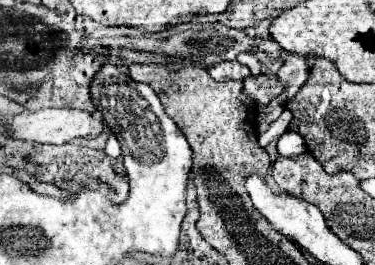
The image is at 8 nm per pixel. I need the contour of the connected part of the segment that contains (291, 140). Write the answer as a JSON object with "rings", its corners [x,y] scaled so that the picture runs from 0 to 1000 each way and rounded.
{"rings":[[[760,498],[739,528],[739,566],[749,589],[792,589],[813,574],[813,536],[792,498]]]}

